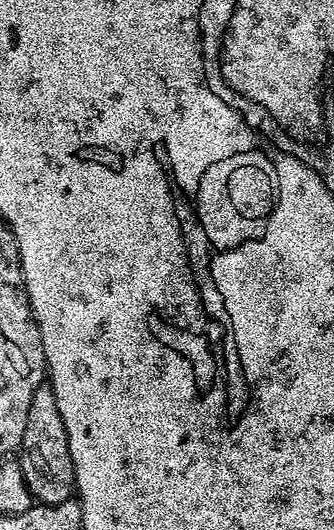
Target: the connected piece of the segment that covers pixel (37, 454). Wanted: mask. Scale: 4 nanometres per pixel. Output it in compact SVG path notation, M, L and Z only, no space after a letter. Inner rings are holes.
M43 383L31 395L31 407L27 407L27 427L23 427L23 439L19 446L19 464L27 491L38 505L54 505L70 500L75 493L75 467L71 463L71 447L67 443L67 427L63 427L63 415L55 403L55 391Z

